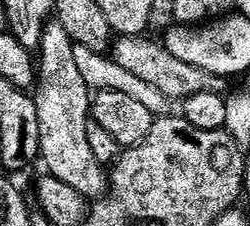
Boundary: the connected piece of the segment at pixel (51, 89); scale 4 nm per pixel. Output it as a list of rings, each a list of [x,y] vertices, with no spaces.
[[[45,25],[38,47],[38,73],[35,75],[34,97],[38,108],[40,158],[51,177],[70,184],[85,200],[99,200],[109,193],[110,178],[105,167],[94,160],[86,128],[92,113],[93,91],[82,80],[82,71],[74,60],[76,45],[66,36],[66,28]]]

